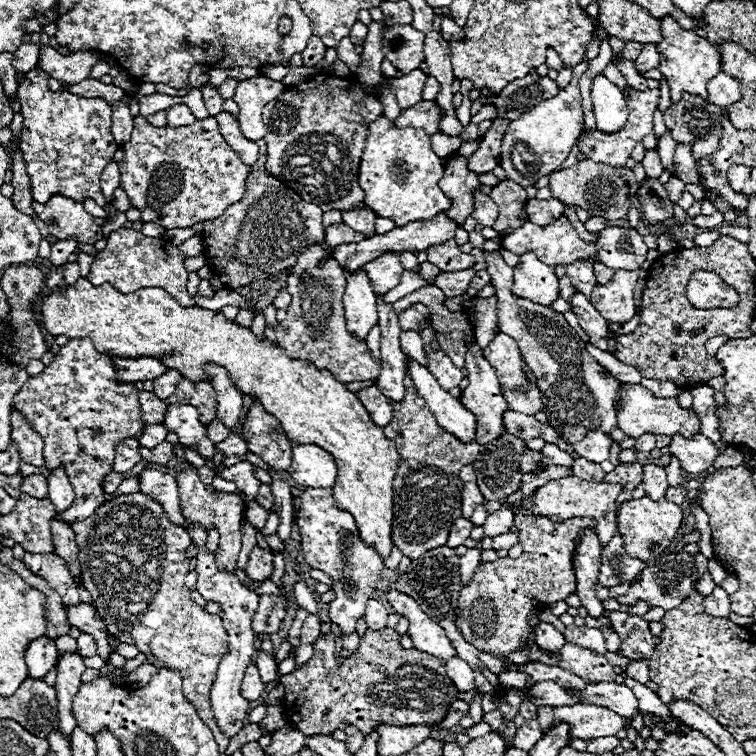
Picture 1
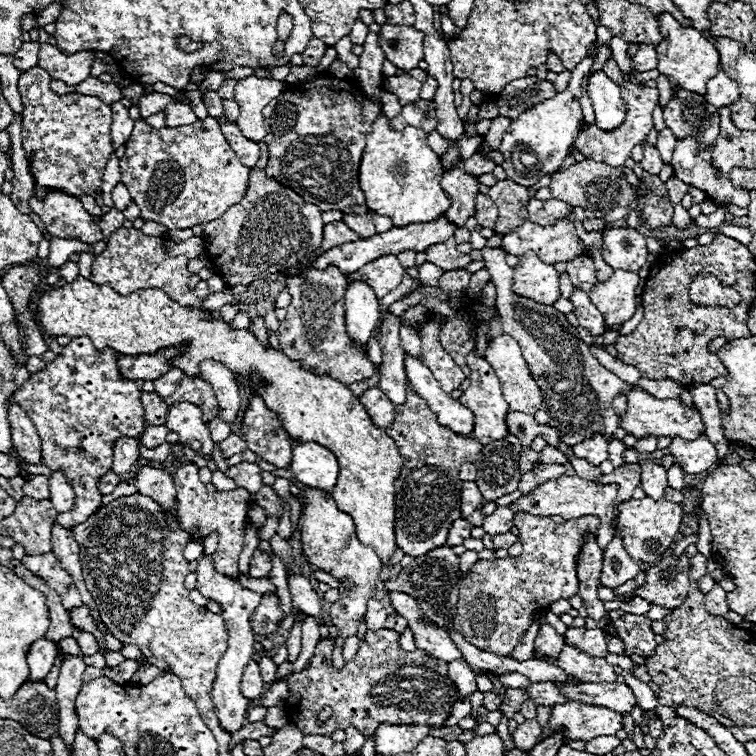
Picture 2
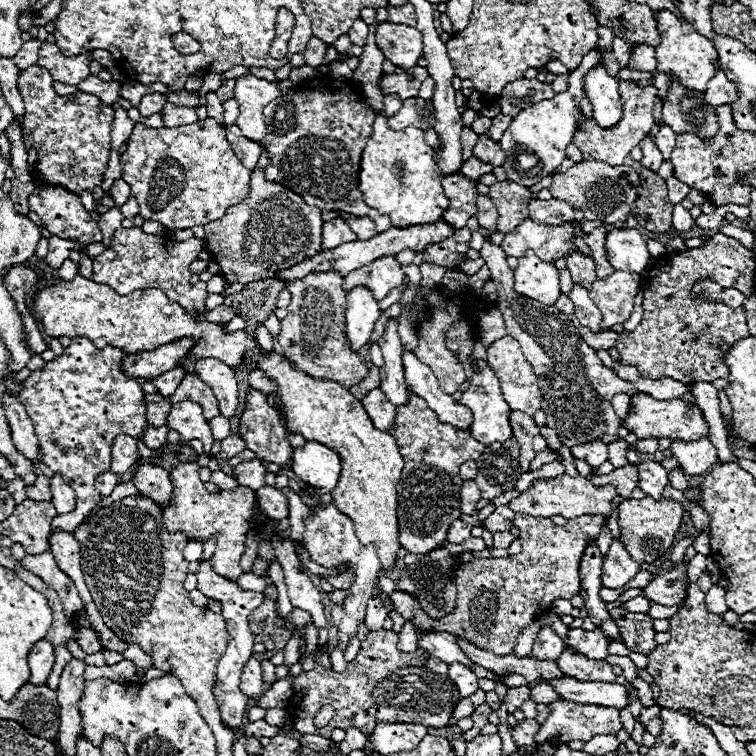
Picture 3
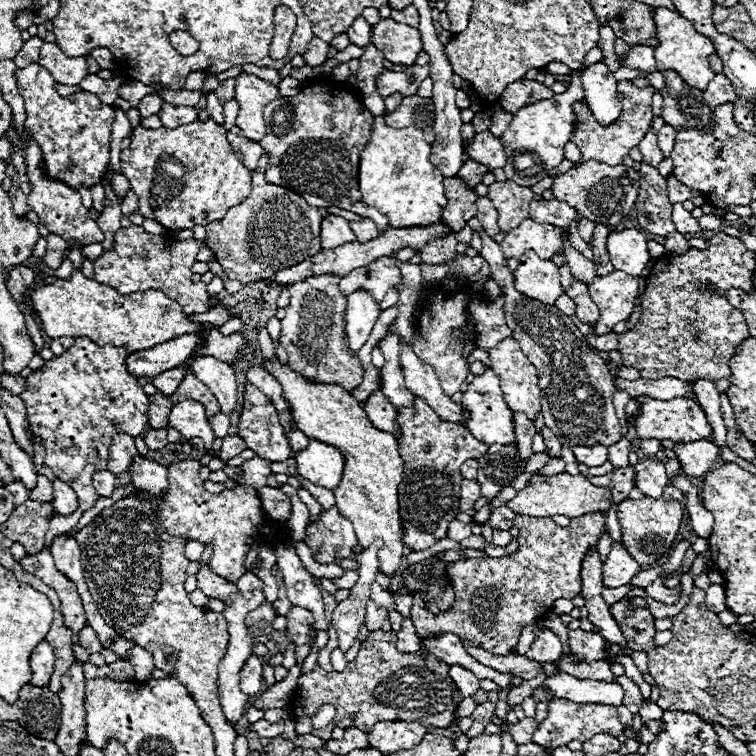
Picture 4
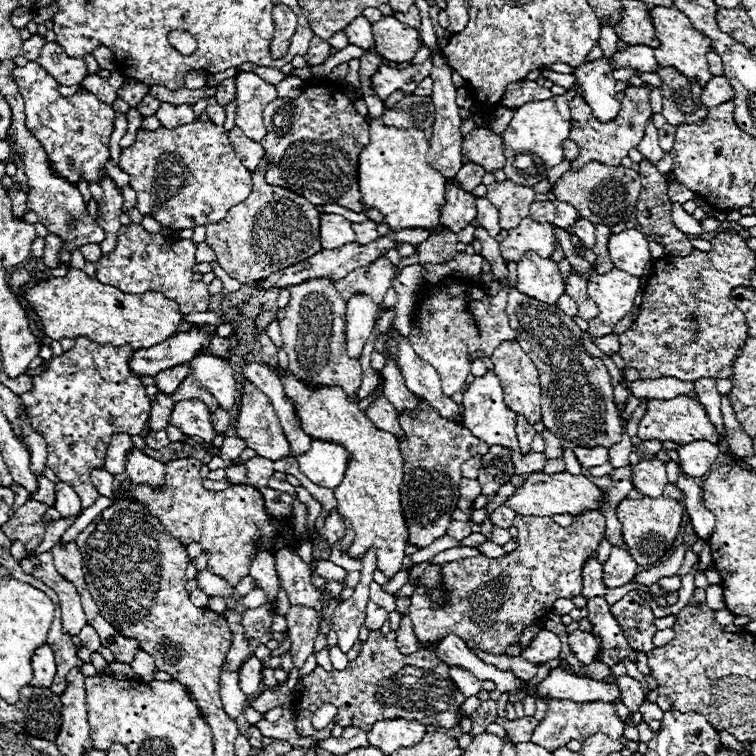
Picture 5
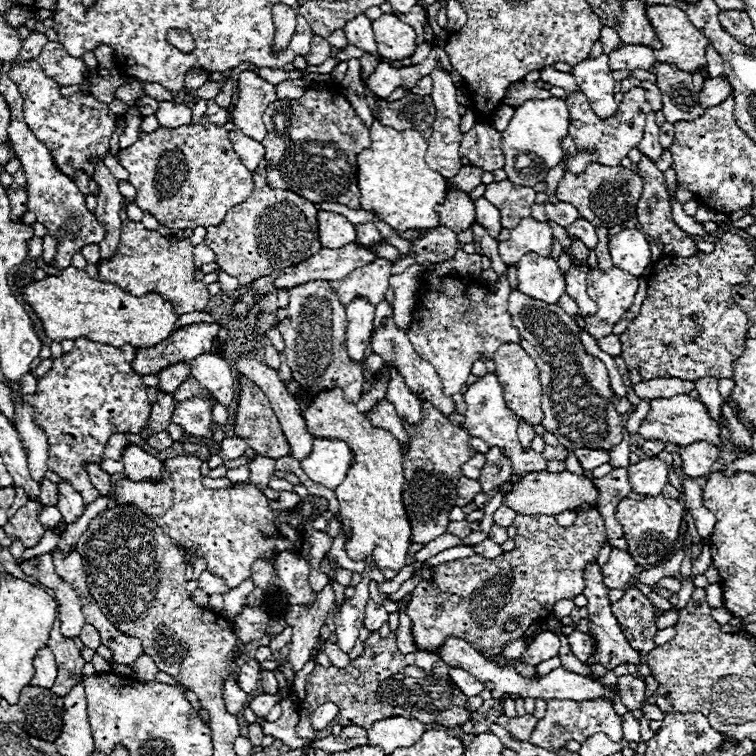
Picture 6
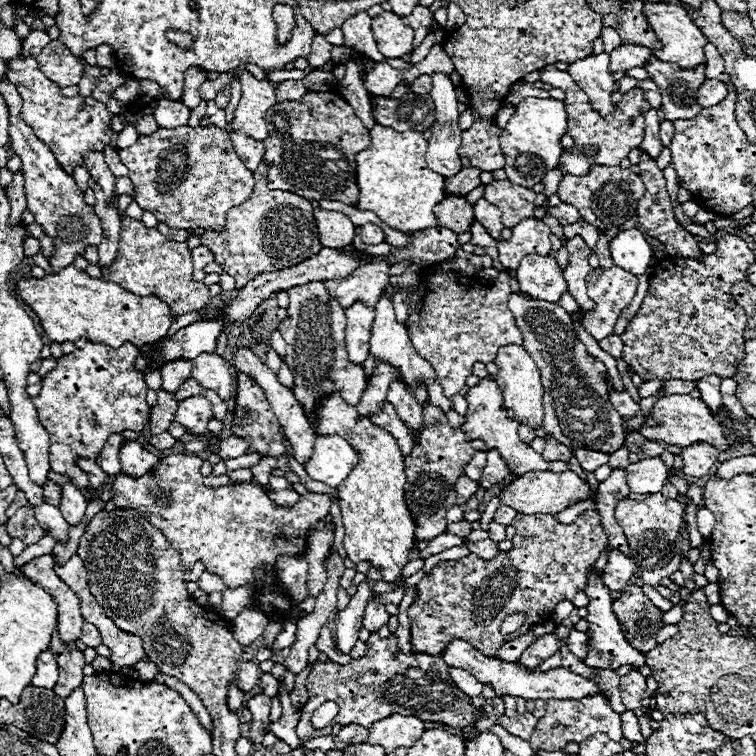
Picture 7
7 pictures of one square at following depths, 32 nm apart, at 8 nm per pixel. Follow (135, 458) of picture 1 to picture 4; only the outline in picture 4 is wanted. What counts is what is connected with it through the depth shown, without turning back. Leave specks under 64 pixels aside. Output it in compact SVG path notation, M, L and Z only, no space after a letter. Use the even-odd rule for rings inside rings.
M116 434L116 438L112 438L112 446L108 454L108 472L112 474L126 472L132 460L132 454L136 454L134 438L128 434Z

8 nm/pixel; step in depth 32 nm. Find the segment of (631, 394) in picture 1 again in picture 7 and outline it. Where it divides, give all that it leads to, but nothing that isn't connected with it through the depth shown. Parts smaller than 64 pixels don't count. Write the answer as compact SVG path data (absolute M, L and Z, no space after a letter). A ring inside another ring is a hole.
M672 394L672 396L664 396L660 398L652 412L656 414L656 422L662 422L660 426L654 428L640 428L640 434L646 436L648 440L660 440L672 446L680 446L680 448L688 448L696 442L708 442L712 446L716 446L720 452L730 450L730 446L734 442L730 442L730 438L726 436L726 424L724 424L724 416L720 416L718 412L712 412L706 402L702 398L692 398L690 394Z

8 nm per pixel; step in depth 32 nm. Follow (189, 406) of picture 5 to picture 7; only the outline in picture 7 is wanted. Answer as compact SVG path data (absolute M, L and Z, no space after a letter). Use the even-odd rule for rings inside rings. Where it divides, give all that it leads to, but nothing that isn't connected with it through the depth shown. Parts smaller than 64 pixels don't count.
M192 396L178 402L174 420L180 422L192 434L204 434L210 418L212 418L212 404L204 396Z

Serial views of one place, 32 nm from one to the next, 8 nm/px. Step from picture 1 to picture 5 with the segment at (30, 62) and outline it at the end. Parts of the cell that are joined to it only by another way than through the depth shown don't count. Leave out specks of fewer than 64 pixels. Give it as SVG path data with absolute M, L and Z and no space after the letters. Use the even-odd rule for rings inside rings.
M32 34L28 40L24 40L20 54L14 58L16 66L24 66L24 62L34 62L44 44L46 44L46 38L40 34Z

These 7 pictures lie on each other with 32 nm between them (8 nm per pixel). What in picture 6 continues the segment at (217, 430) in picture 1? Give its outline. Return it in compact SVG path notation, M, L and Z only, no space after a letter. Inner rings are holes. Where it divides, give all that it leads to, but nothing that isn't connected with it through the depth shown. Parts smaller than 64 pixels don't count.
M210 392L208 396L214 400L214 408L212 408L212 418L214 418L214 422L216 422L218 426L224 426L226 420L228 420L228 410L226 410L226 406L220 404L212 392Z

